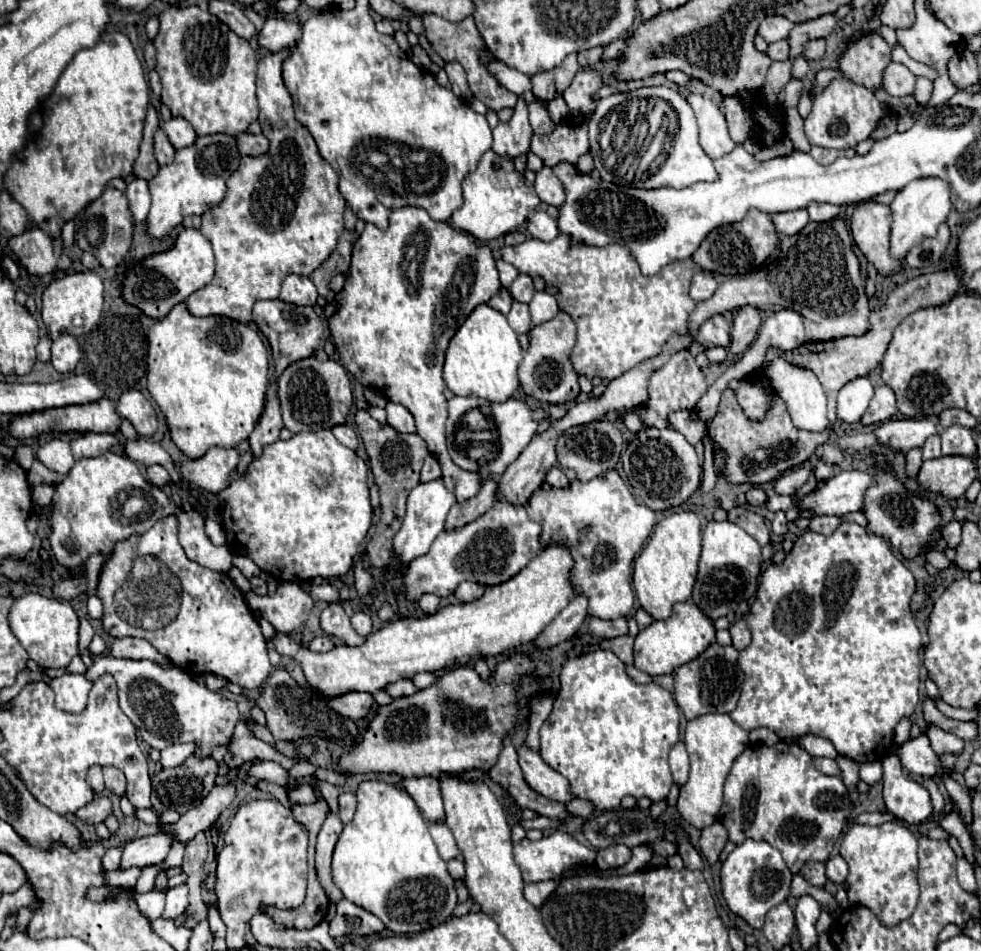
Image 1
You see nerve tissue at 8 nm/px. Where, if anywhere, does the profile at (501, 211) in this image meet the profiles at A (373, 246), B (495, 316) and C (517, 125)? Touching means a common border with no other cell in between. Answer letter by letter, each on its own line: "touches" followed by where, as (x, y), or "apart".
A: touches (465, 232)
B: apart
C: touches (502, 154)

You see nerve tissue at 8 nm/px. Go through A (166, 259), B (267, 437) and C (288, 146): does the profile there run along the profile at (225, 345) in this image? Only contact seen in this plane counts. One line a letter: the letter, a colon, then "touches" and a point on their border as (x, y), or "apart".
A: touches (170, 310)
B: touches (261, 413)
C: touches (213, 315)

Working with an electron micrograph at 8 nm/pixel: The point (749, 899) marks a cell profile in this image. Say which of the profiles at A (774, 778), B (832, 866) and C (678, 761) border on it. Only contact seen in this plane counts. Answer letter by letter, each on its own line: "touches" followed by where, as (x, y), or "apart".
A: touches (775, 848)
B: apart
C: apart

